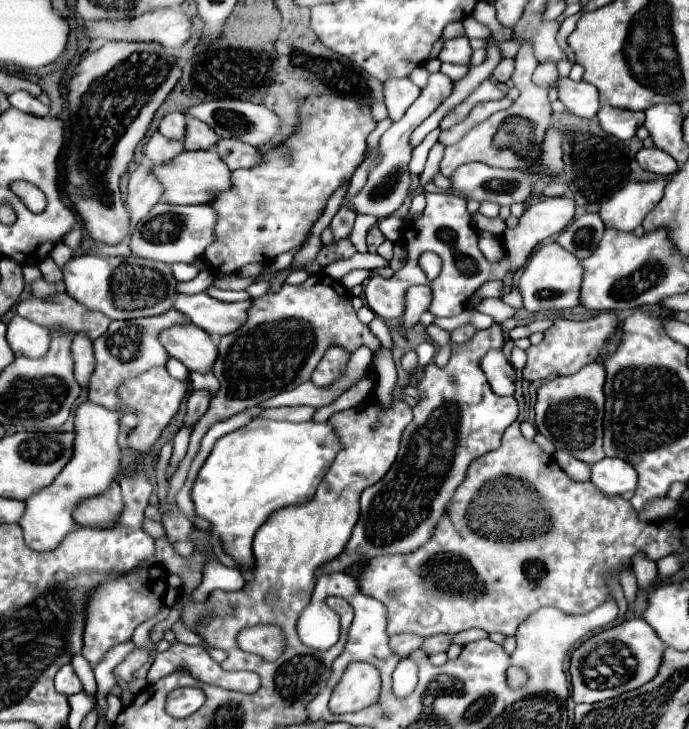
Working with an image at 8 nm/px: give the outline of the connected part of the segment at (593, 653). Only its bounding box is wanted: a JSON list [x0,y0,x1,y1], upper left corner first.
[572,618,664,704]

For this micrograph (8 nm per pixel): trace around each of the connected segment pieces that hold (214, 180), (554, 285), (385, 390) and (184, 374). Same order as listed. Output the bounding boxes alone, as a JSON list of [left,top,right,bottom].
[[150,150,230,204],[518,242,584,312],[374,348,396,406],[166,358,188,380]]

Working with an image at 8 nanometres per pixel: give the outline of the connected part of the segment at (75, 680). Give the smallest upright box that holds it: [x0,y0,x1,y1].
[56,666,82,694]

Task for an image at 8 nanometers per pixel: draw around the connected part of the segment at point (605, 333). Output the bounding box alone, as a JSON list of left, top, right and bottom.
[522,312,620,382]

